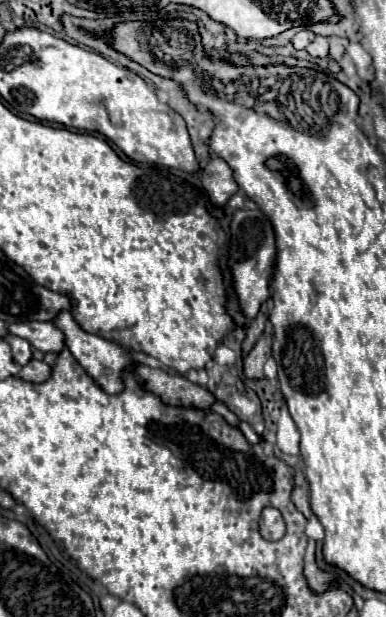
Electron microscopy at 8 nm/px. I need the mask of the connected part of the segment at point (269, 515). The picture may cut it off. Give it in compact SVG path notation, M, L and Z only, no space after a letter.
M265 508L259 520L259 528L261 528L261 536L267 540L279 540L285 534L285 522L283 516L277 508Z

